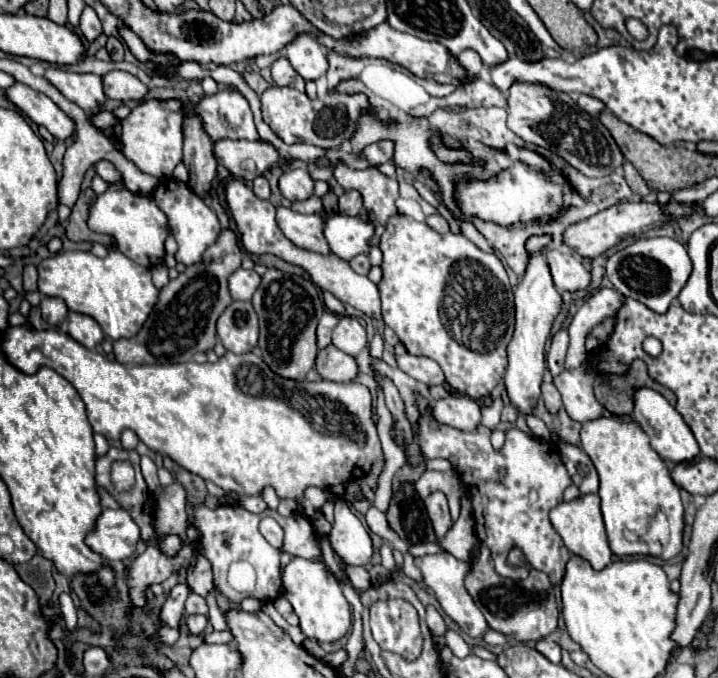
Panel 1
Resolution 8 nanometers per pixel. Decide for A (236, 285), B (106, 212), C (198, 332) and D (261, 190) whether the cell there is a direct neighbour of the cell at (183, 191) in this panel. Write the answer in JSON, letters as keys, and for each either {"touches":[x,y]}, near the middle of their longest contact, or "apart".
{"A":"apart","B":{"touches":[163,213]},"C":{"touches":[205,251]},"D":"apart"}

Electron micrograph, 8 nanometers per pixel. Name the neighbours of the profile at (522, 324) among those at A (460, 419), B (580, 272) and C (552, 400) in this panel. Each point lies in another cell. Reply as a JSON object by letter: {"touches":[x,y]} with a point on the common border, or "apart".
{"A":"apart","B":{"touches":[550,271]},"C":{"touches":[540,391]}}

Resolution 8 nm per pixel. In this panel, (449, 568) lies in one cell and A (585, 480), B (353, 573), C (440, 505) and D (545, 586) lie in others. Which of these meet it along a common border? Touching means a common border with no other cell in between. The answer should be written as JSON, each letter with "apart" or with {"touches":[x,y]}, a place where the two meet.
{"A":"apart","B":"apart","C":"apart","D":{"touches":[473,598]}}

